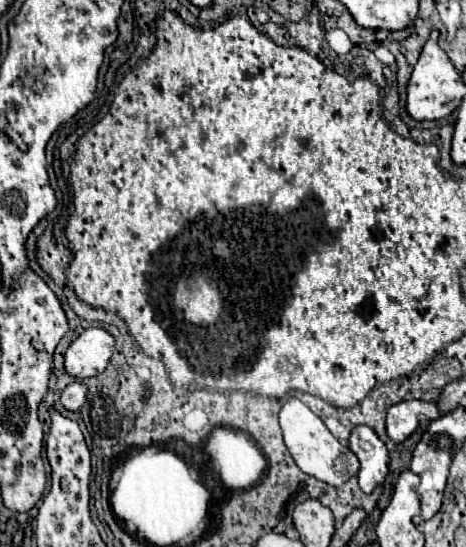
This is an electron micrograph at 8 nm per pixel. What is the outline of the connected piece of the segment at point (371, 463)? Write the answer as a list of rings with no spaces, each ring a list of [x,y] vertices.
[[[355,426],[349,436],[349,448],[359,458],[359,488],[371,494],[387,476],[389,458],[387,448],[369,426]]]

